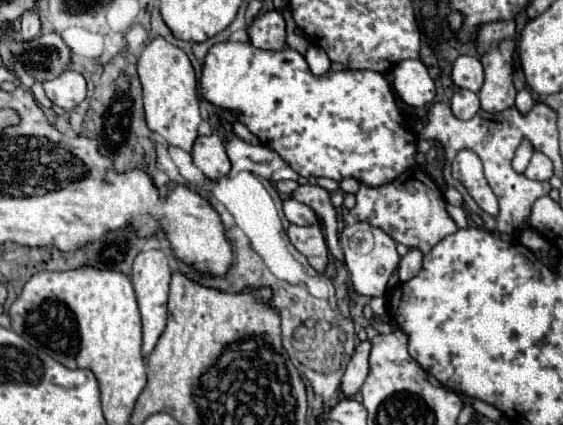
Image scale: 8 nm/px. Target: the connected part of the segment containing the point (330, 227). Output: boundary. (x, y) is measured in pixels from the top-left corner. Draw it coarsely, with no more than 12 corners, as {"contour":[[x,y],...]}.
{"contour":[[299,185],[291,197],[309,205],[325,225],[325,239],[335,259],[343,261],[337,239],[333,191]]}

